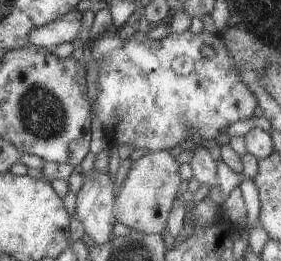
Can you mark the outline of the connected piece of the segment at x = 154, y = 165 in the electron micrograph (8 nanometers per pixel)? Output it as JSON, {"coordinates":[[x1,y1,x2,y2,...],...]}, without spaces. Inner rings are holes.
{"coordinates":[[153,150,137,154,129,173,114,199,114,216,125,227,146,234,161,234,167,226,167,217,173,200,179,195,179,162,168,150]]}

